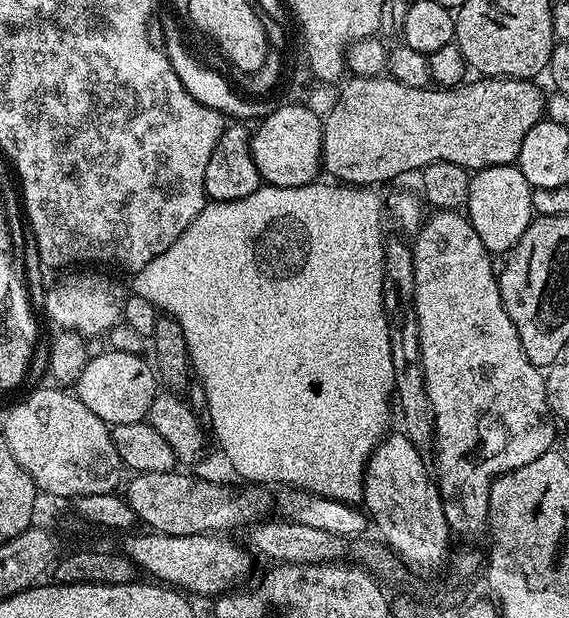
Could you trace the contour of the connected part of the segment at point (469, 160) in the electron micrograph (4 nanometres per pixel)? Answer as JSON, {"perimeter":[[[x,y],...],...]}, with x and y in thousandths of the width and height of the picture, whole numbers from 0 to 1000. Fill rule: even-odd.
{"perimeter":[[[673,120],[657,125],[617,125],[617,131],[599,147],[596,146],[591,157],[591,168],[580,178],[576,188],[568,189],[569,204],[569,244],[566,248],[566,272],[571,280],[578,278],[582,290],[591,294],[603,294],[612,301],[668,301],[680,291],[696,291],[701,285],[710,285],[715,278],[743,275],[756,265],[766,264],[768,259],[803,265],[824,275],[838,272],[859,272],[861,269],[882,269],[884,265],[907,265],[914,256],[917,243],[917,223],[931,217],[937,204],[947,197],[960,181],[960,149],[942,138],[935,129],[898,129],[888,123],[861,123],[856,126],[824,128],[814,136],[805,136],[798,142],[773,142],[754,139],[749,142],[722,142],[699,129],[691,129],[687,121]]]}

